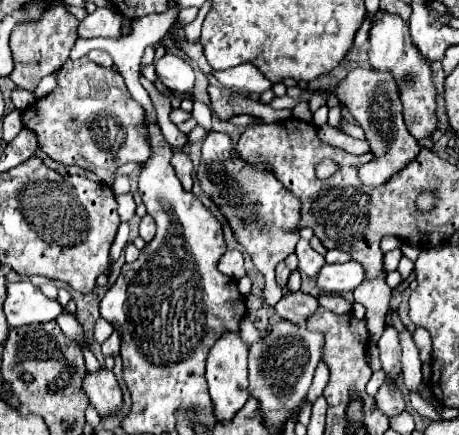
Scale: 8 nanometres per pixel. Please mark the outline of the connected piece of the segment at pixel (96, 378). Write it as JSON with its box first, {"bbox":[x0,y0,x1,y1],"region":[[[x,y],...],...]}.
{"bbox":[83,368,123,418],"region":[[[101,368],[95,374],[87,374],[83,380],[83,392],[101,418],[113,416],[123,406],[121,388],[115,380],[115,374],[107,368]]]}

